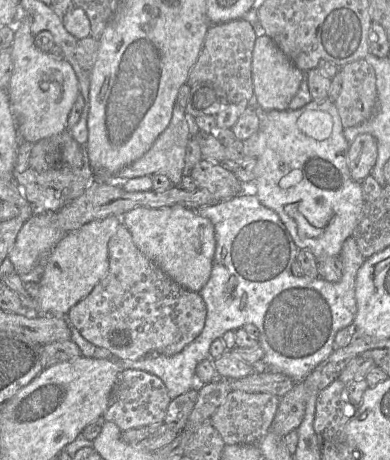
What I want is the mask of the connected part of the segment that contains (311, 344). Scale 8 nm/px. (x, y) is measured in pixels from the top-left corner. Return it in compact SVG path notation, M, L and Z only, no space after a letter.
M240 195L212 206L202 206L195 211L214 225L216 252L211 276L199 292L207 307L207 317L202 332L182 351L174 355L157 354L151 358L136 361L119 360L122 370L138 369L159 377L165 384L170 399L197 387L196 367L203 360L210 358L210 346L215 339L229 330L238 330L246 324L254 324L260 332L259 345L264 352L261 359L266 371L281 373L291 378L296 384L303 382L310 373L334 350L336 333L352 325L357 313L355 296L356 276L365 262L353 237L343 243L339 259L342 262L342 278L338 282L329 282L320 277L306 275L297 277L292 274L291 266L296 261L299 248L289 231L273 210L262 205L256 195Z

